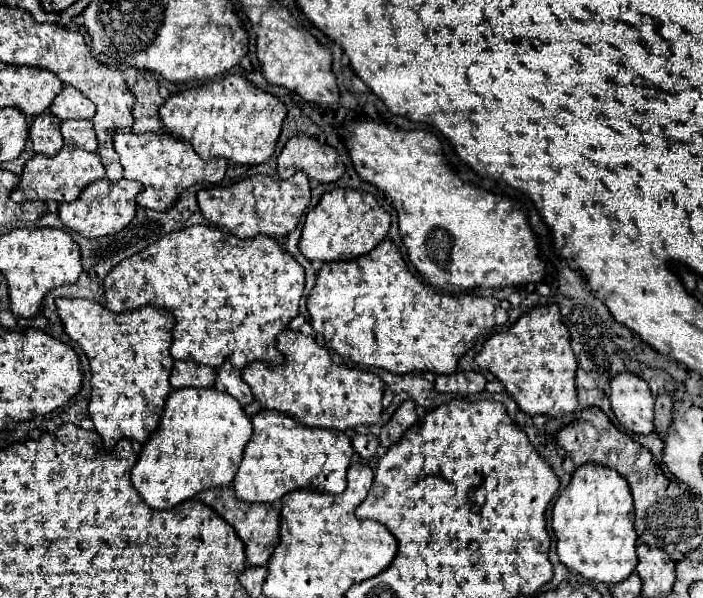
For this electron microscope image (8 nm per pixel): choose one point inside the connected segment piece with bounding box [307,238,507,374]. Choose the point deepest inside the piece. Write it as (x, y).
(372, 310)

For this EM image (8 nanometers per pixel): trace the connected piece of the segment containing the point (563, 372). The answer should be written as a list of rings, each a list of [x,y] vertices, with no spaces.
[[[535,306],[523,314],[509,330],[495,332],[477,354],[475,362],[497,376],[525,414],[561,416],[577,410],[575,370],[577,358],[569,346],[569,334],[561,322],[559,306]]]

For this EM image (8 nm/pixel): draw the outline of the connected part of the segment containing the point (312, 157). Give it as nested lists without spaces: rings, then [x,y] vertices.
[[[293,136],[287,140],[277,158],[277,176],[291,178],[295,172],[305,172],[307,178],[319,182],[337,182],[345,172],[335,148],[321,144],[311,136]]]

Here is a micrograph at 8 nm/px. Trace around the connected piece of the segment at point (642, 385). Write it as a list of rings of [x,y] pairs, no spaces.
[[[621,372],[611,380],[611,408],[621,426],[635,434],[653,432],[653,394],[645,380]]]

